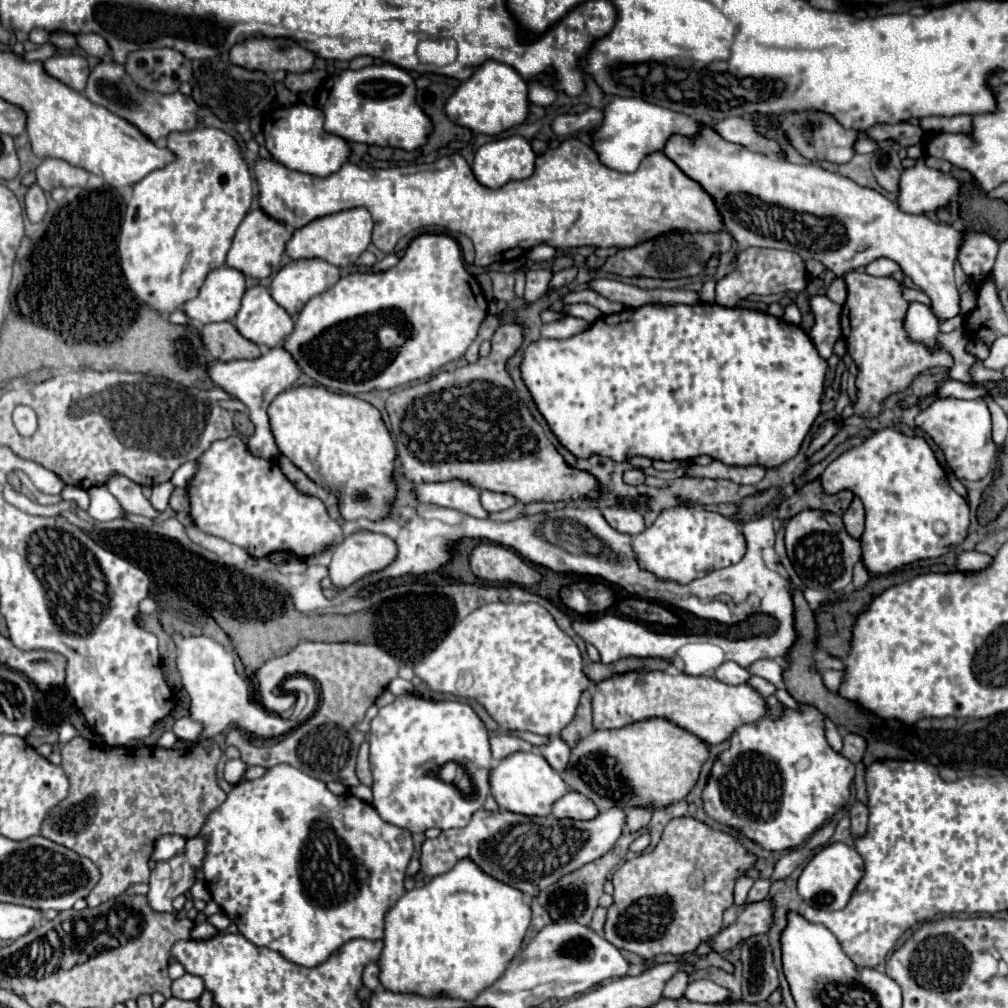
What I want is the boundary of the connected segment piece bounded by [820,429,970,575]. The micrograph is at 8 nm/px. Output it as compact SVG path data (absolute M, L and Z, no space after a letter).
M880 429L866 443L844 453L828 465L820 479L826 495L836 495L836 491L852 491L866 509L866 531L860 537L862 561L870 573L882 575L898 569L902 565L934 559L948 553L952 547L960 545L968 537L970 509L964 497L960 497L948 483L944 469L938 465L930 445L922 437L906 437L896 429Z

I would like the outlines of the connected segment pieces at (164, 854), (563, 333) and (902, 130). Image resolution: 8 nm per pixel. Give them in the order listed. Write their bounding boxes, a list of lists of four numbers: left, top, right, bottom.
[[152,835,184,861],[542,317,590,339],[866,123,924,147]]

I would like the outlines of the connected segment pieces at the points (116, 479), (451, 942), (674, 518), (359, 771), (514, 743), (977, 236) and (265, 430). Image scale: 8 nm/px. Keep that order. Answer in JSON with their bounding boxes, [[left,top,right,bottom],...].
[[104,475,162,519],[378,859,530,999],[634,507,746,583],[356,741,372,785],[490,735,532,761],[958,233,998,283],[208,347,302,459]]

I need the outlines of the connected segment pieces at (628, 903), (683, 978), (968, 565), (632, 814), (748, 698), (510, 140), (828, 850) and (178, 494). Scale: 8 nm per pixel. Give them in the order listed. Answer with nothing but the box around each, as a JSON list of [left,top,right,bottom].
[[604,817,756,961],[662,973,688,999],[958,551,994,571],[626,809,652,833],[592,671,768,745],[472,135,536,189],[798,843,864,911],[170,489,190,515]]

